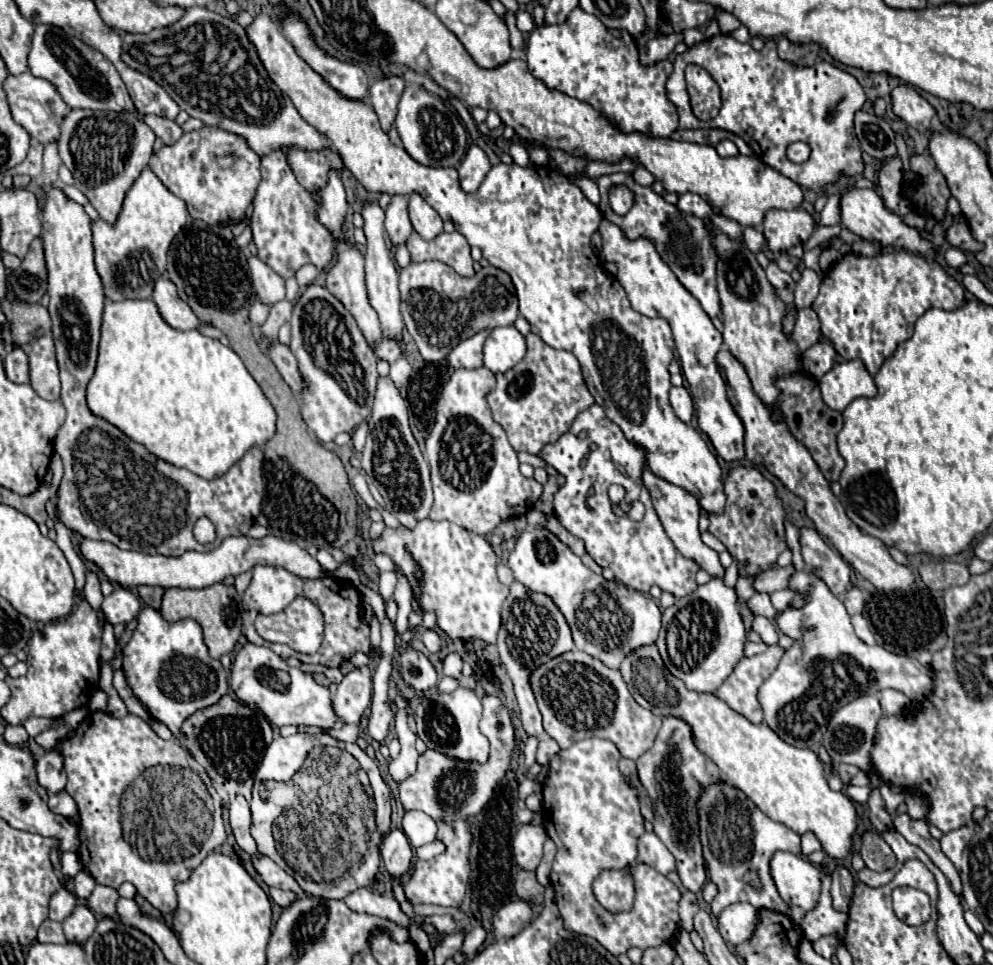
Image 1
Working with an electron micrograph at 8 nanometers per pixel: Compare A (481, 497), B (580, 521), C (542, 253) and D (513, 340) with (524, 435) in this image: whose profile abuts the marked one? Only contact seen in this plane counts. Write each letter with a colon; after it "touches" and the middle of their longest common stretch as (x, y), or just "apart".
A: touches (495, 420)
B: touches (566, 430)
C: touches (575, 358)
D: touches (516, 362)

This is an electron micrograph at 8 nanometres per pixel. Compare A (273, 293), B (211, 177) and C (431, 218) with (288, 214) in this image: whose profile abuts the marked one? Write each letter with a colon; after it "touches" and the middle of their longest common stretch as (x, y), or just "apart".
A: touches (270, 267)
B: touches (259, 181)
C: apart

